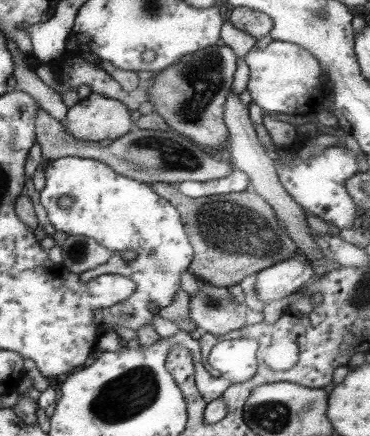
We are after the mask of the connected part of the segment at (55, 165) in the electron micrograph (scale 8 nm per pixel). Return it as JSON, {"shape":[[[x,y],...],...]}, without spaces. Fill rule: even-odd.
{"shape":[[[41,158],[39,165],[44,174],[39,201],[47,212],[50,224],[64,234],[92,238],[111,252],[104,264],[81,272],[78,275],[80,282],[86,284],[103,274],[118,274],[131,278],[137,284],[126,300],[105,310],[96,310],[93,322],[101,326],[102,334],[115,331],[118,326],[136,331],[151,324],[154,314],[148,310],[148,304],[154,304],[154,308],[166,308],[181,286],[182,272],[189,268],[193,260],[193,247],[177,209],[154,192],[148,183],[126,178],[103,162],[91,158]],[[60,197],[69,197],[72,205],[67,209],[58,207],[56,201]],[[125,250],[136,252],[136,257],[128,262],[114,253]]]}

